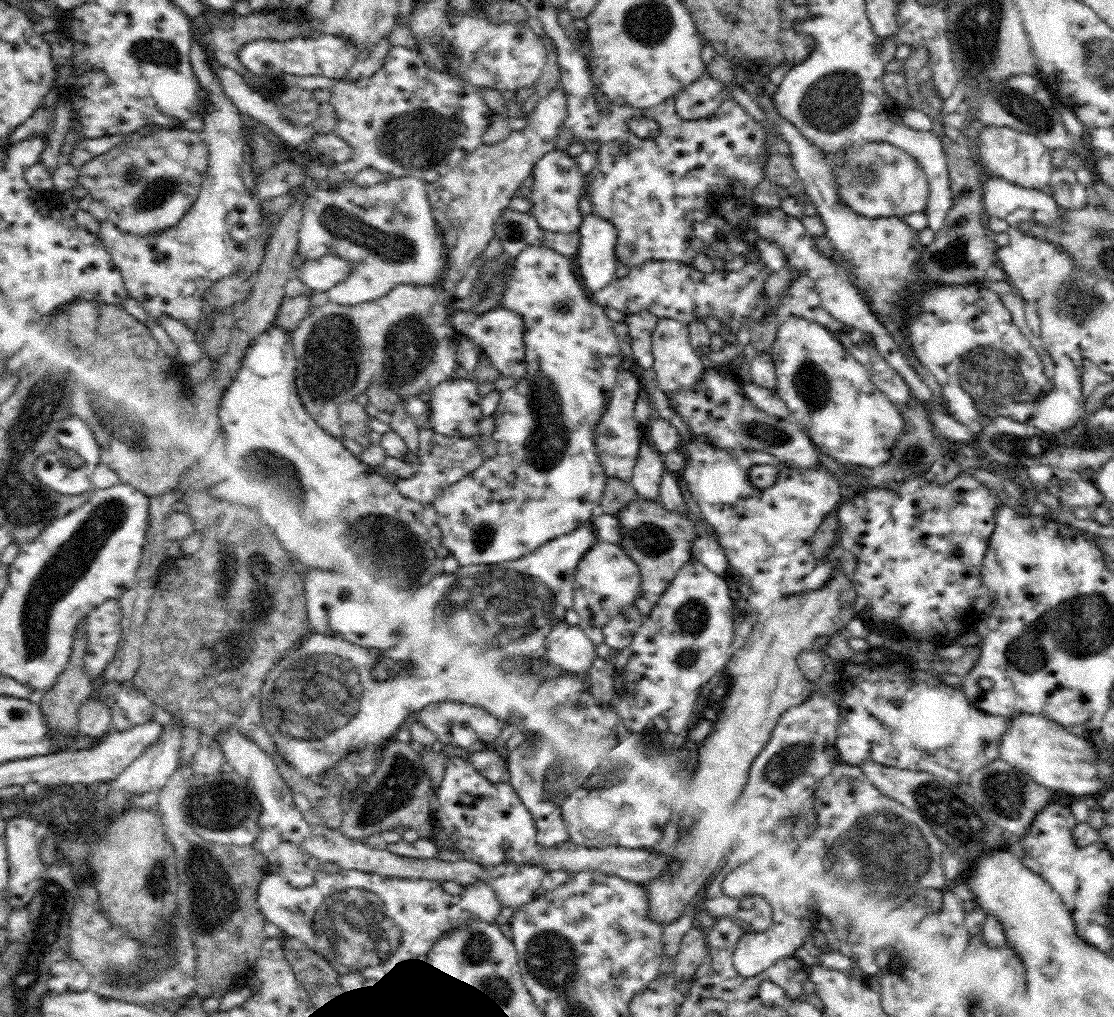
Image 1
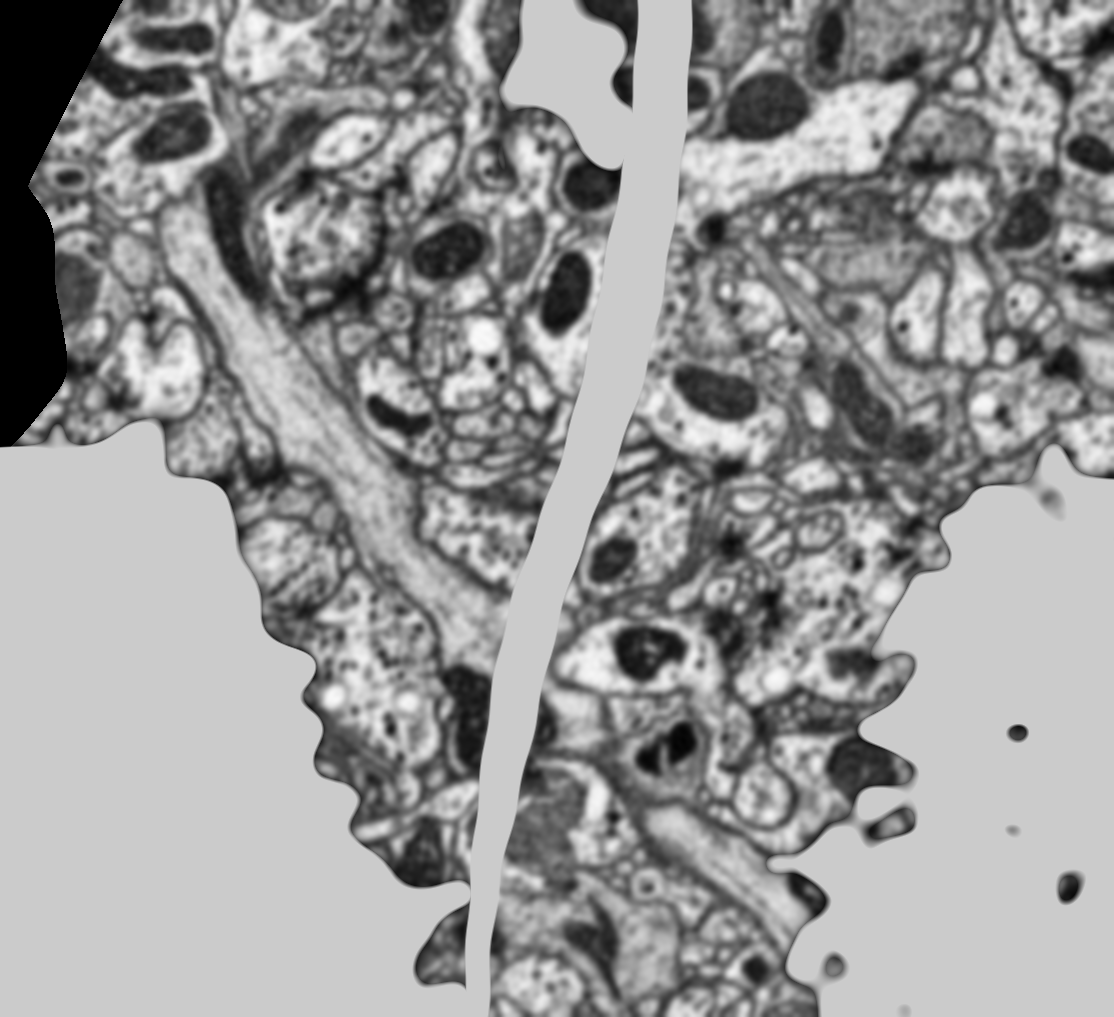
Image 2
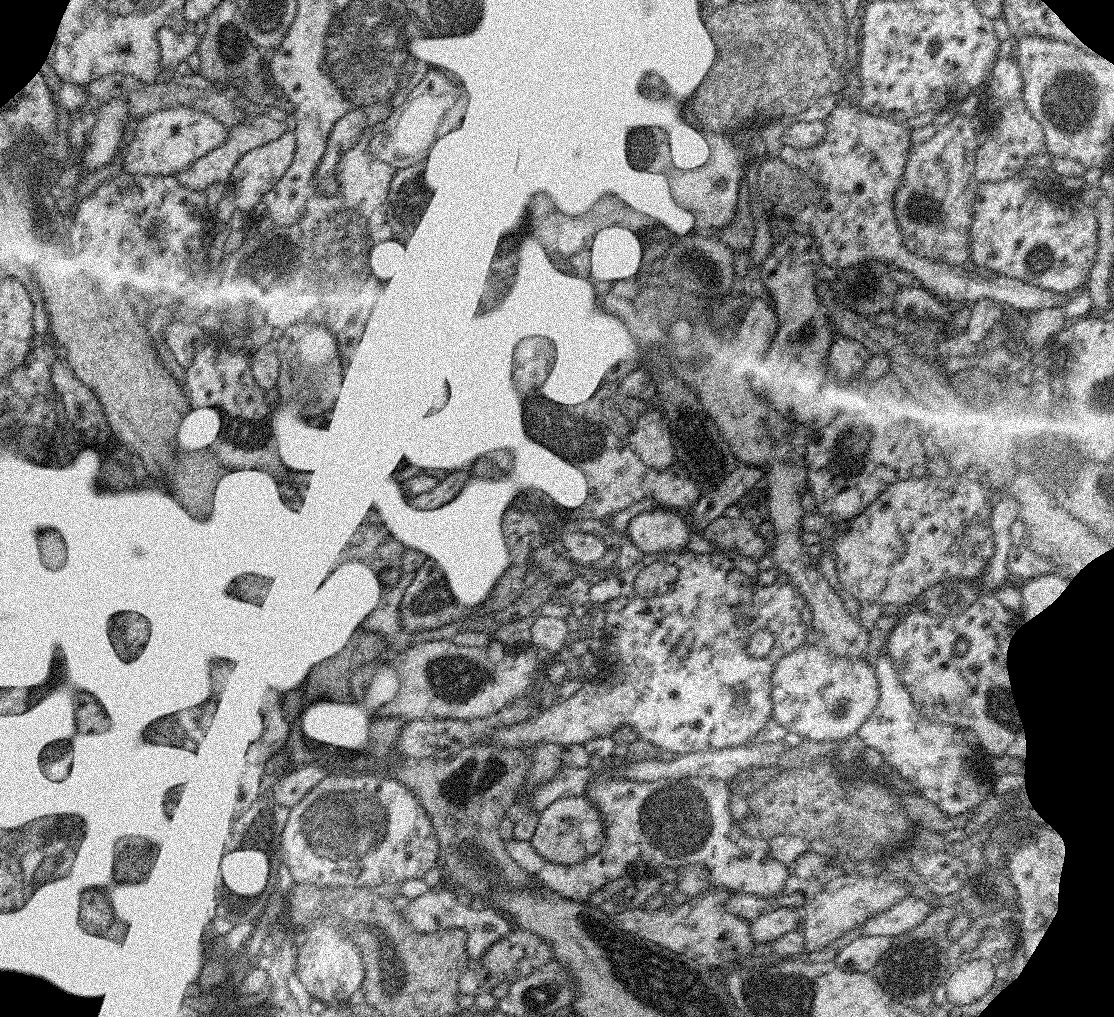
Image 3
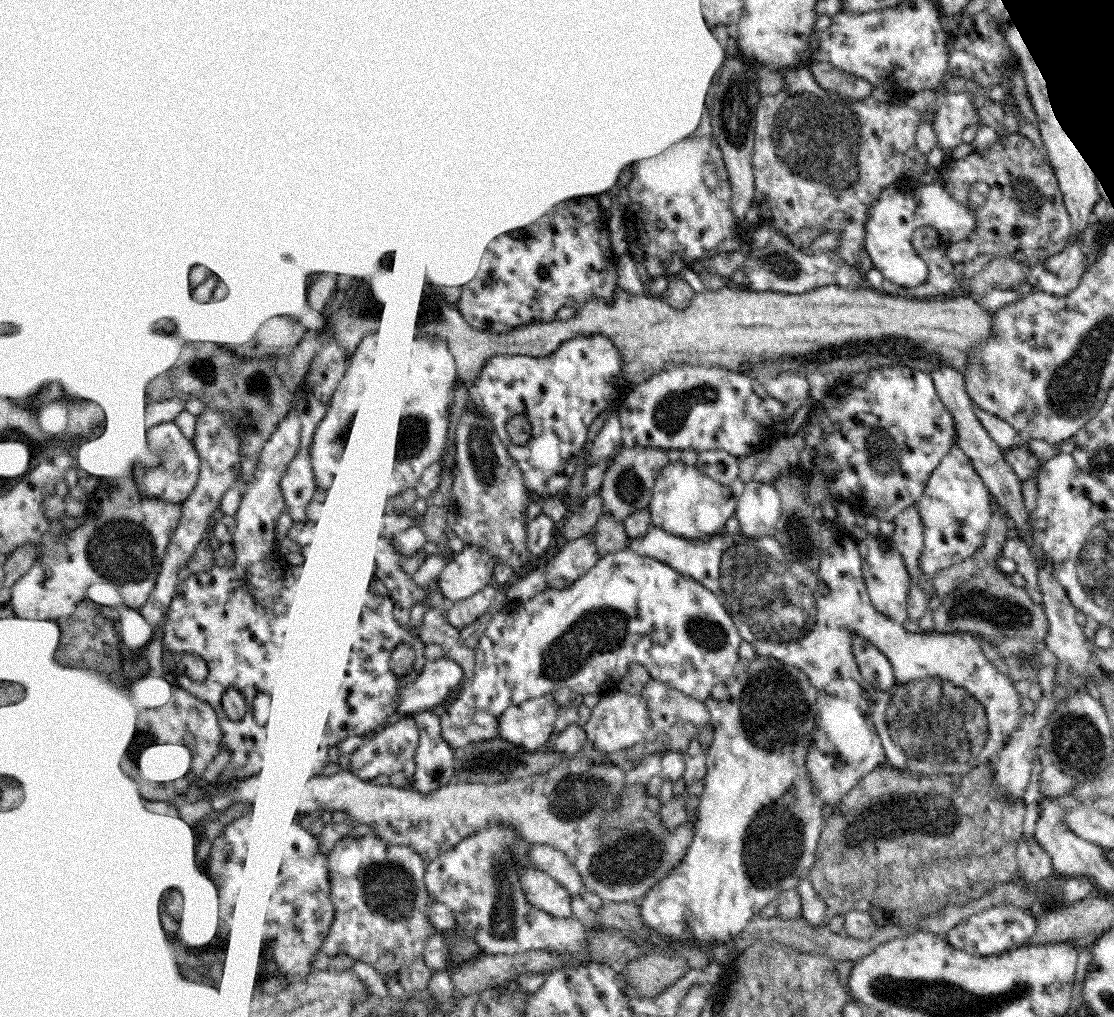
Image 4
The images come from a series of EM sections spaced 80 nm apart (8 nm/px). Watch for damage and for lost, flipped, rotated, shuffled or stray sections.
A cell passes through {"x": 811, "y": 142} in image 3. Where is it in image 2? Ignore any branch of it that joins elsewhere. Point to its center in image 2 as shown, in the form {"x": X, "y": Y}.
{"x": 964, "y": 79}

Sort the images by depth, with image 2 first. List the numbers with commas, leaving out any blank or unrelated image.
2, 3, 4, 1

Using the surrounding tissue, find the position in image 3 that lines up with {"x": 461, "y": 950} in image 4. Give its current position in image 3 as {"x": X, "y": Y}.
{"x": 847, "y": 356}

